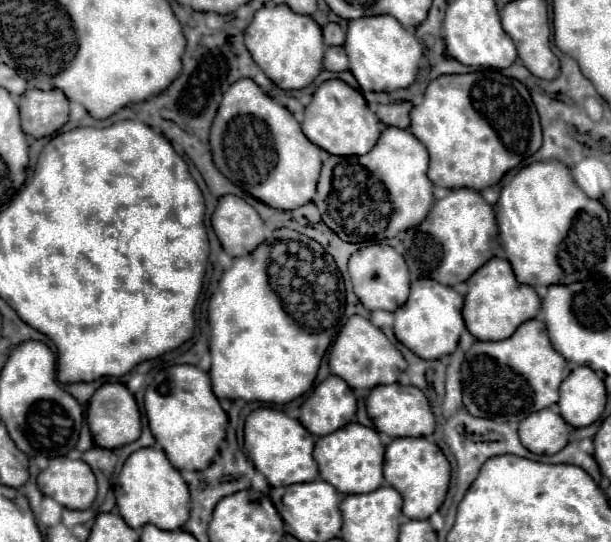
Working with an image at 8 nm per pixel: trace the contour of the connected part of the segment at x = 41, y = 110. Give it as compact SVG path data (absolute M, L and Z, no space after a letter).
M29 89L19 97L21 129L33 137L57 133L69 119L69 101L59 89Z

